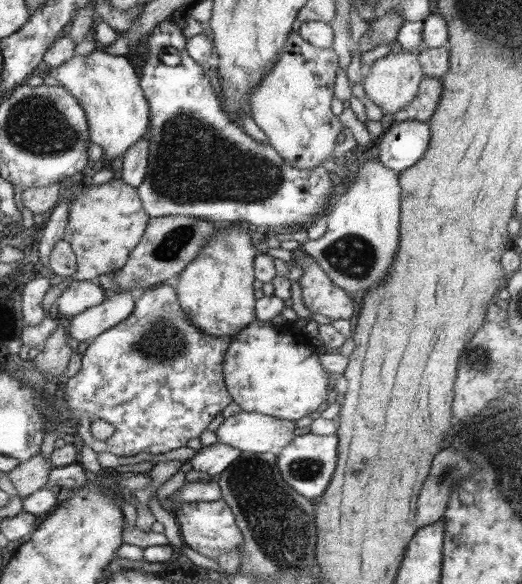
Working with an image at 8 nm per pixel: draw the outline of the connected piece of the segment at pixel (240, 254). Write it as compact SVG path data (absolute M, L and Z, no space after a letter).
M220 224L220 228L203 244L200 254L184 268L179 275L176 292L179 295L179 303L182 305L184 312L191 317L192 324L196 328L215 337L230 337L238 335L243 328L246 328L256 320L254 316L254 288L252 282L255 273L256 248L252 244L252 238L246 230L242 230L240 225L232 225L230 228L226 224Z

